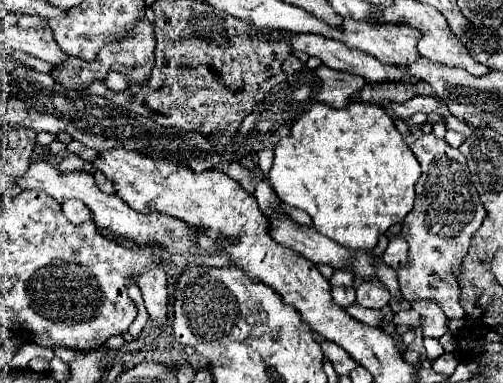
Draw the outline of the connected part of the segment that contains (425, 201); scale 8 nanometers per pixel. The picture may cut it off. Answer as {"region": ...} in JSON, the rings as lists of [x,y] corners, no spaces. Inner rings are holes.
{"region":[[[391,115],[391,119],[423,169],[415,185],[415,207],[405,217],[401,227],[401,235],[407,239],[409,245],[407,265],[397,271],[401,295],[407,301],[435,301],[443,309],[447,319],[463,319],[465,311],[459,305],[461,289],[453,275],[467,255],[473,233],[485,219],[483,203],[469,179],[467,159],[463,157],[463,153],[459,153],[459,149],[453,149],[445,139],[437,139],[433,133],[427,135],[417,125],[409,125],[395,115]]]}

